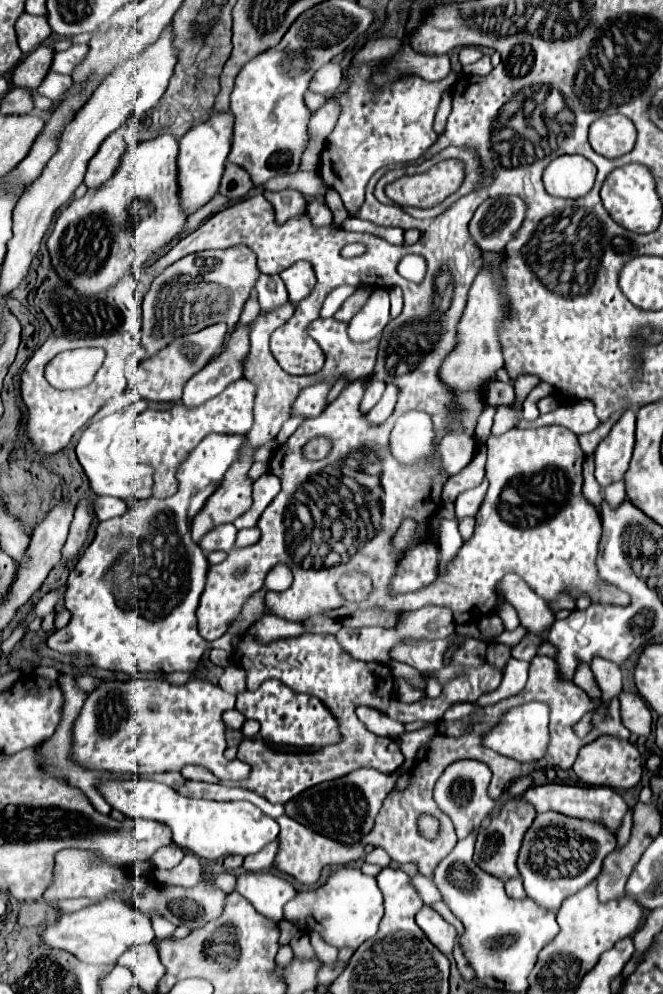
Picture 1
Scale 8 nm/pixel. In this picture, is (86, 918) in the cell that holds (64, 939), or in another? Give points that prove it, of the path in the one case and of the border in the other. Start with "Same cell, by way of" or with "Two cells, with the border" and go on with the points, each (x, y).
Same cell, by way of (74, 933)

